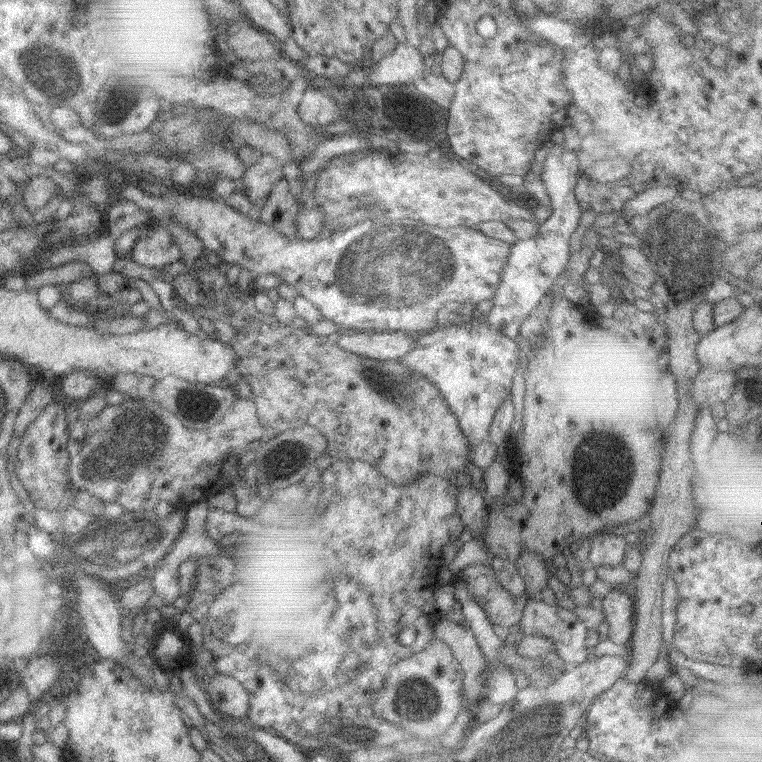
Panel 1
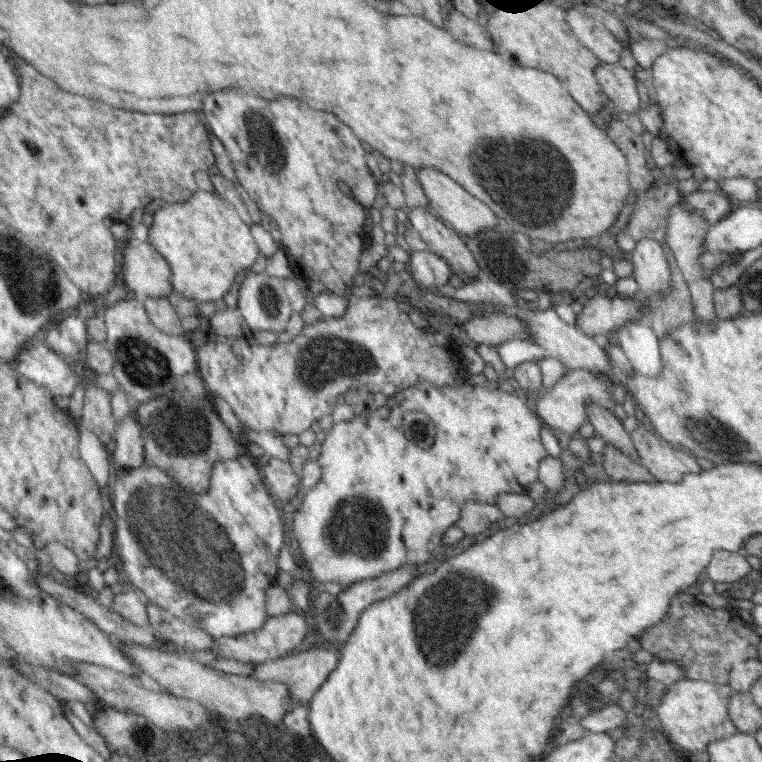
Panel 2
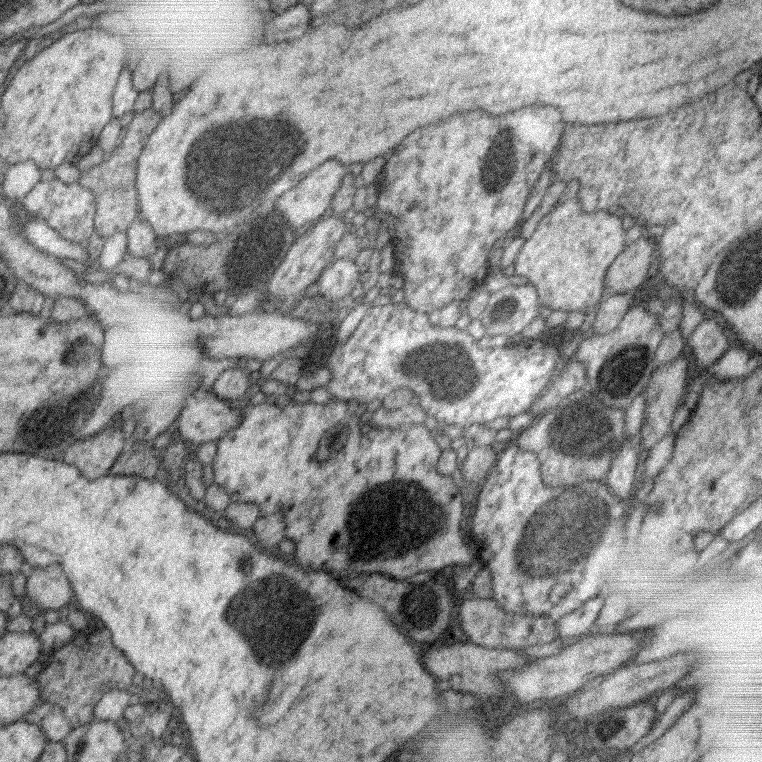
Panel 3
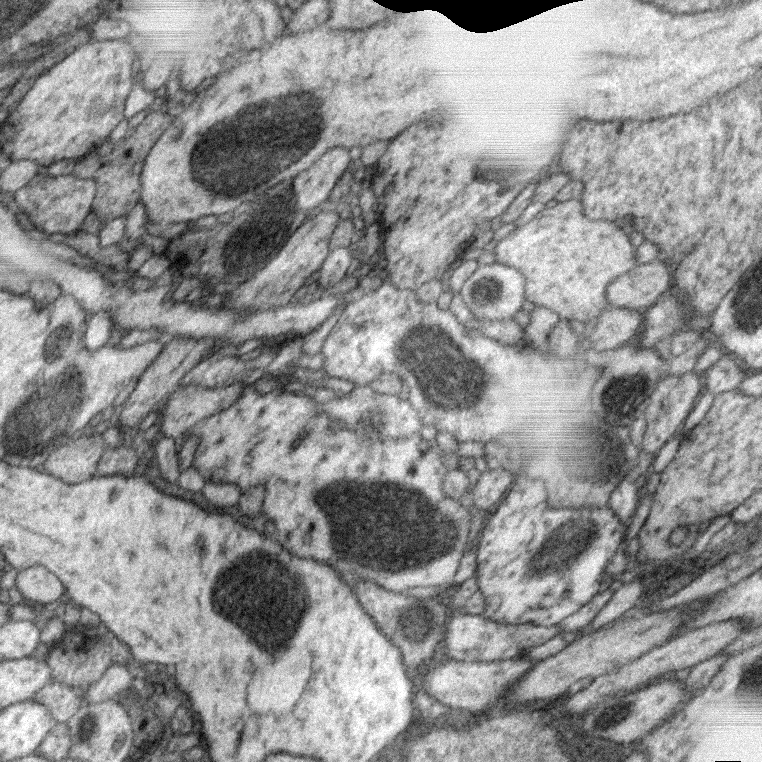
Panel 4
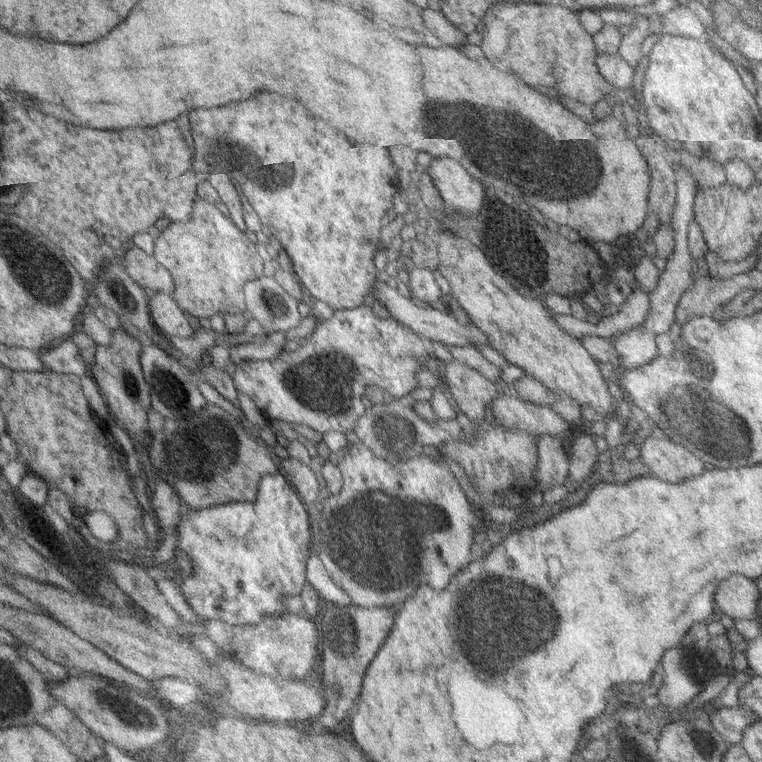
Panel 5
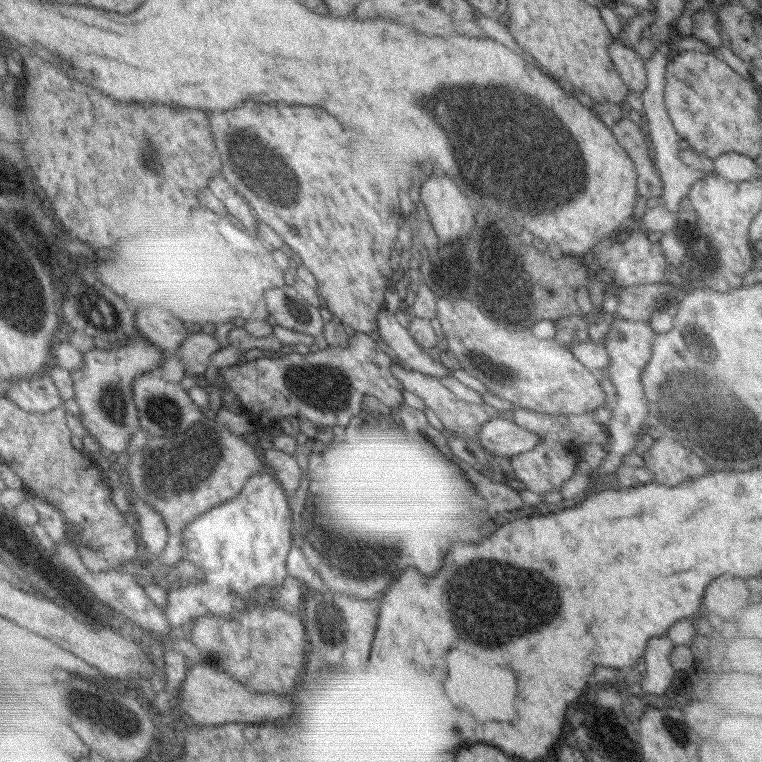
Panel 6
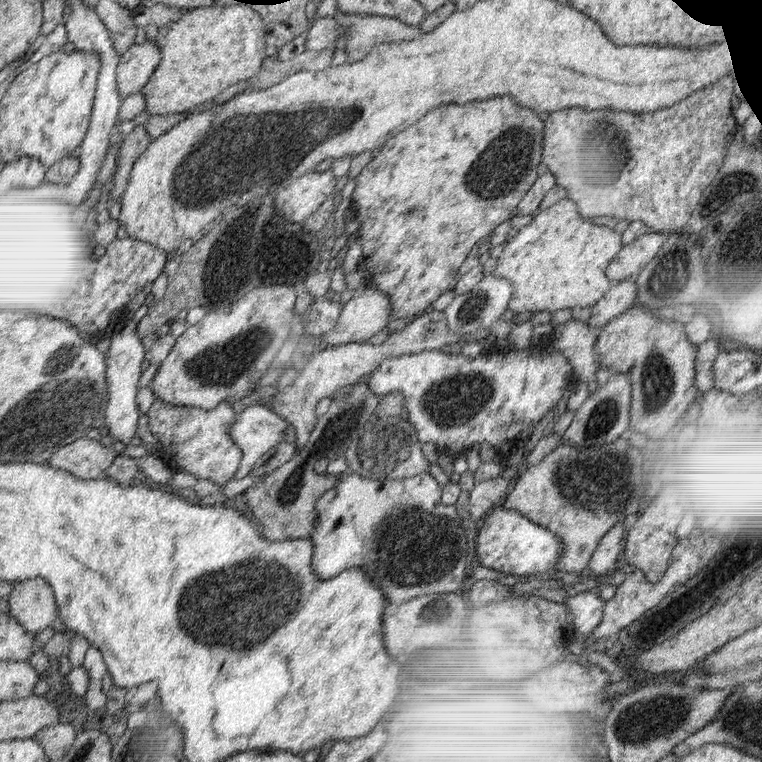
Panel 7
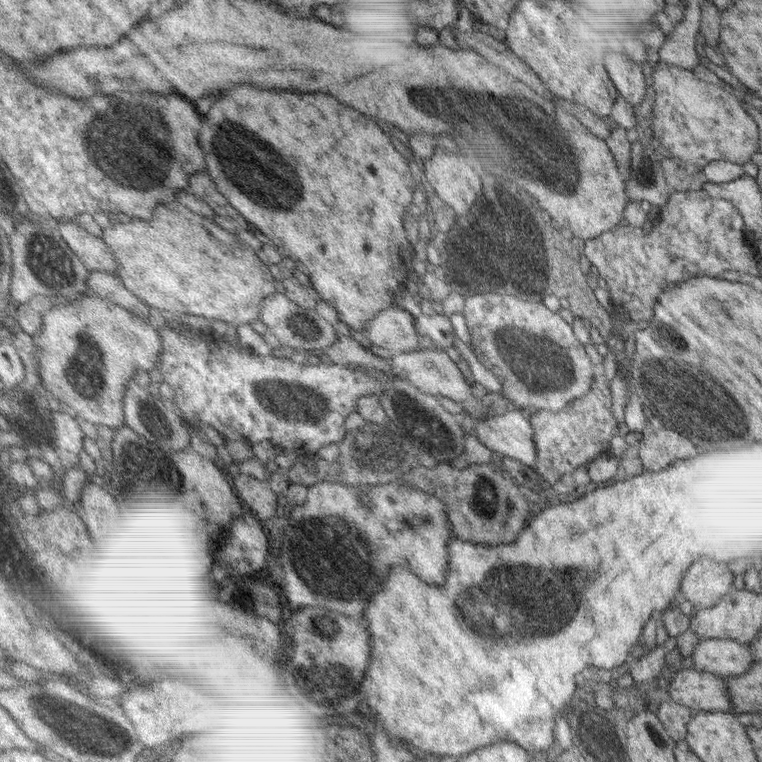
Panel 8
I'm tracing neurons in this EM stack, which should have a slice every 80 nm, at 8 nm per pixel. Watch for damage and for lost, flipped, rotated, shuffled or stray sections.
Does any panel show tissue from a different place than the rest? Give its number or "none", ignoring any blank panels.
1

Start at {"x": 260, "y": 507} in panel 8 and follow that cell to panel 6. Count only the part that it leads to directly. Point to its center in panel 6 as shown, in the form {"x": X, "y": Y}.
{"x": 289, "y": 474}

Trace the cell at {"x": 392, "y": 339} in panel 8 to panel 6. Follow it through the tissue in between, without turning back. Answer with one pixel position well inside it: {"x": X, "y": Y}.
{"x": 390, "y": 330}

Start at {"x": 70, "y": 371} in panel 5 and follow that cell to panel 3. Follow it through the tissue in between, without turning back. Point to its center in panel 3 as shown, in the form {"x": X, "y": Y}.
{"x": 708, "y": 342}

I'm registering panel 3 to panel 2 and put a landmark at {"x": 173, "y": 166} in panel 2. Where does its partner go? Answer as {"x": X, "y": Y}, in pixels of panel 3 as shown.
{"x": 599, "y": 172}

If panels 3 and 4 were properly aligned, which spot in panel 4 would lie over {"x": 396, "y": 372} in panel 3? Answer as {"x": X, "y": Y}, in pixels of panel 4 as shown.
{"x": 386, "y": 352}

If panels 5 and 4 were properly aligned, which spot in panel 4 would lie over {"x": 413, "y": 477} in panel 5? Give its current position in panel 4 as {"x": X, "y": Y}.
{"x": 344, "y": 465}

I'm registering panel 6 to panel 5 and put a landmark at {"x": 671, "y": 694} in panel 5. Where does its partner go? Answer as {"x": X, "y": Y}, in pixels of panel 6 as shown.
{"x": 650, "y": 682}

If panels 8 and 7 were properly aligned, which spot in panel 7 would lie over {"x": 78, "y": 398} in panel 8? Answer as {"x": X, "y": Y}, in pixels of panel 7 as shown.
{"x": 667, "y": 412}

